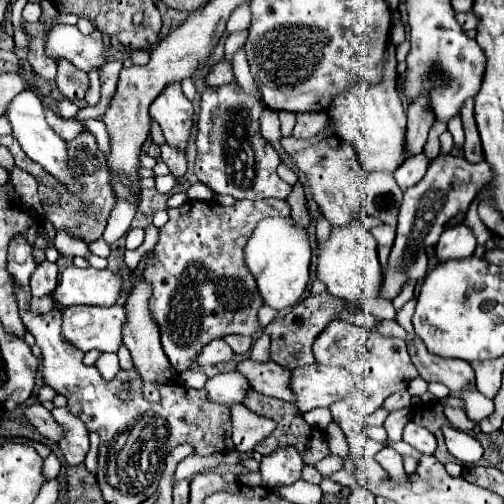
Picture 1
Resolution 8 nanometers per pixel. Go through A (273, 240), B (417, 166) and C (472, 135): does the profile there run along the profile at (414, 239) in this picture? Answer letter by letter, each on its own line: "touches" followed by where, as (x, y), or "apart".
A: apart
B: touches (421, 179)
C: touches (471, 162)

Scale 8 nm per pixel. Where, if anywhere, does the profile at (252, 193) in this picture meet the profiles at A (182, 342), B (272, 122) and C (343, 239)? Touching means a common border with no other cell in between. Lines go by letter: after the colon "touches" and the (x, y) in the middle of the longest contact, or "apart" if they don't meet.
A: touches (261, 198)
B: touches (259, 127)
C: apart

